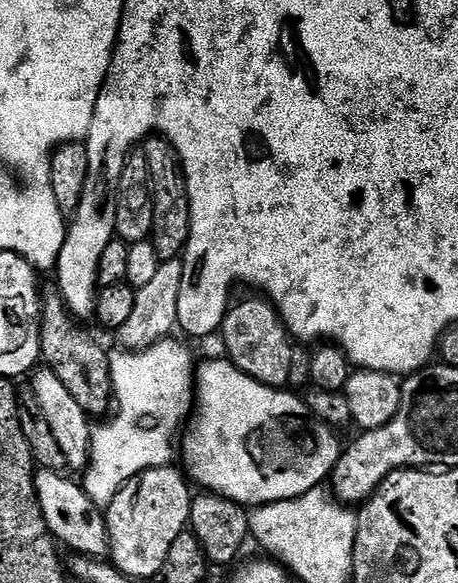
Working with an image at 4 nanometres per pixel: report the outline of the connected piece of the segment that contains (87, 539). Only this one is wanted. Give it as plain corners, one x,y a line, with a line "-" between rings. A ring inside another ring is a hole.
39,469
35,475
37,499
41,503
41,511
45,515
45,523
51,536
60,546
68,545
72,554
85,557
106,558
109,553
107,543
107,518
104,510
89,499
82,484
78,480
70,481
58,469

